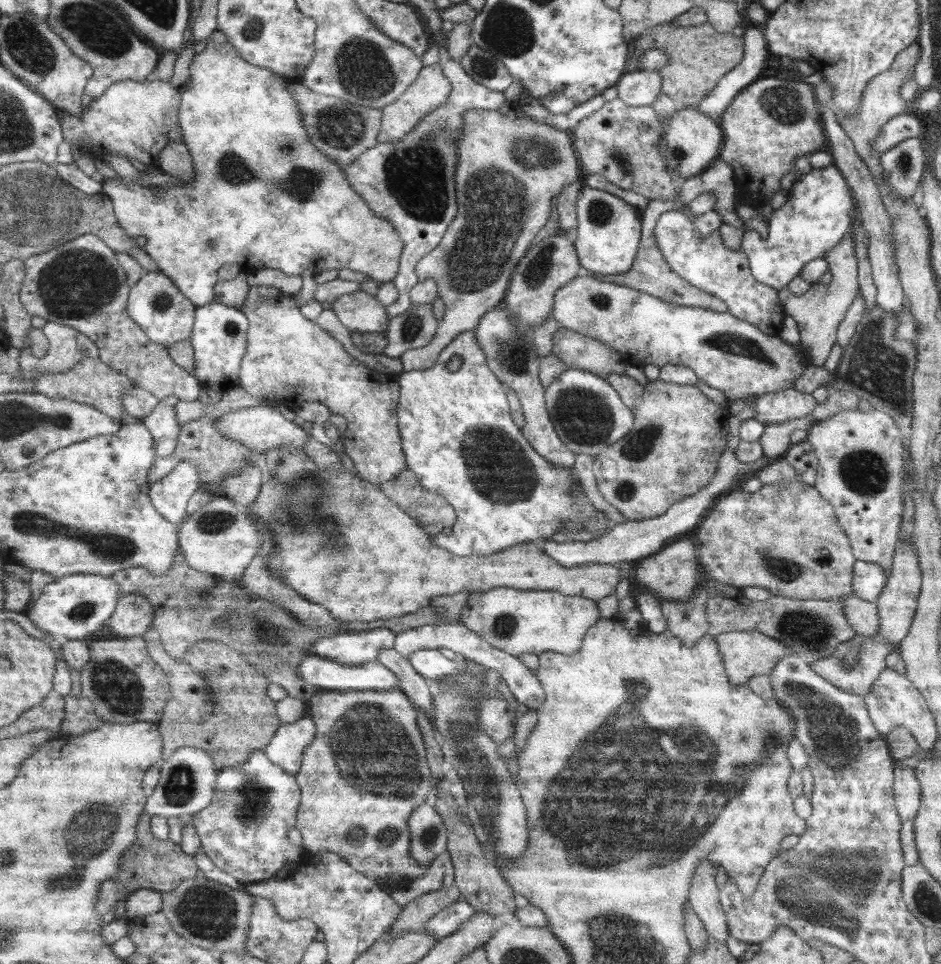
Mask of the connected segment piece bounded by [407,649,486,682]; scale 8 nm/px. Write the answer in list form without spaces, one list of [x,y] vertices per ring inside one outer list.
[[[438,649],[417,650],[409,654],[407,659],[418,674],[431,682],[456,673],[474,673],[476,676],[486,673],[484,666],[469,659],[458,663],[444,656]]]

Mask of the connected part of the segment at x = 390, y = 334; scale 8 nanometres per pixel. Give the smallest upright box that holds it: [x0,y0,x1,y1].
[382,304,437,358]

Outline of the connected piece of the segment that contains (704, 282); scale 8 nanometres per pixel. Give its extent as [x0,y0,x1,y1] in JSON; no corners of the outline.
[655,210,783,335]

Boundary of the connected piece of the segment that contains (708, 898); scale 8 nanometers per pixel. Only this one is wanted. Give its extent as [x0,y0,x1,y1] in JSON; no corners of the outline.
[689,858,729,944]

